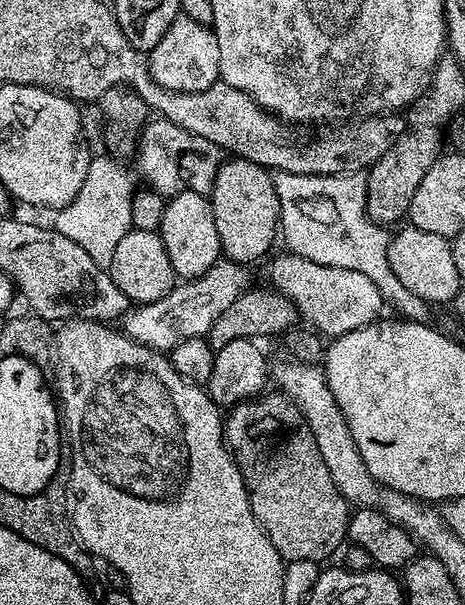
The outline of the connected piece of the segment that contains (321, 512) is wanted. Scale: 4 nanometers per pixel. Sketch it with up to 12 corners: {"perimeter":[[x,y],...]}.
{"perimeter":[[294,399],[230,408],[225,442],[277,553],[319,565],[349,504]]}

